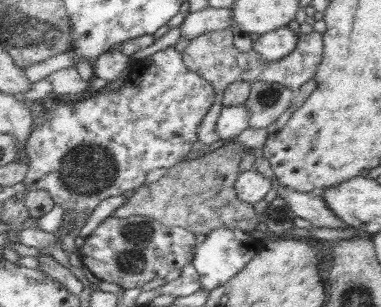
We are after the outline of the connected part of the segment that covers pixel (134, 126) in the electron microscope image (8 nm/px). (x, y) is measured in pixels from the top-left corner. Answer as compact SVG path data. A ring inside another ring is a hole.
M174 47L135 60L129 77L117 91L98 93L76 103L60 103L48 121L36 121L25 146L29 164L23 185L29 191L46 191L56 205L70 213L68 223L59 227L64 227L62 233L66 235L76 227L78 217L84 213L90 216L100 201L136 191L144 185L148 172L160 167L170 169L182 162L197 141L197 126L214 100L212 84L189 70L182 61L181 52Z

